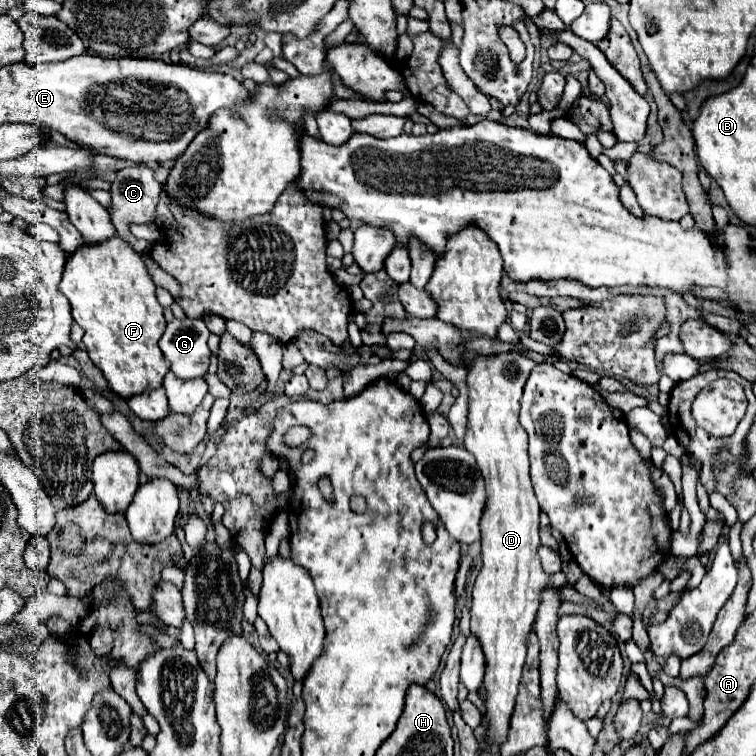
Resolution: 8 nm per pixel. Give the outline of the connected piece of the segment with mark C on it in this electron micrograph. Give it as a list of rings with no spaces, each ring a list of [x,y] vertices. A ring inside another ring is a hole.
[[[133,166],[133,168],[123,168],[117,172],[115,180],[111,182],[111,196],[113,196],[113,206],[109,210],[113,224],[117,228],[119,234],[136,252],[142,254],[146,252],[150,245],[144,240],[137,239],[129,232],[129,224],[131,222],[143,222],[143,224],[151,224],[155,220],[155,206],[161,198],[163,186],[155,180],[153,170],[149,166]]]

